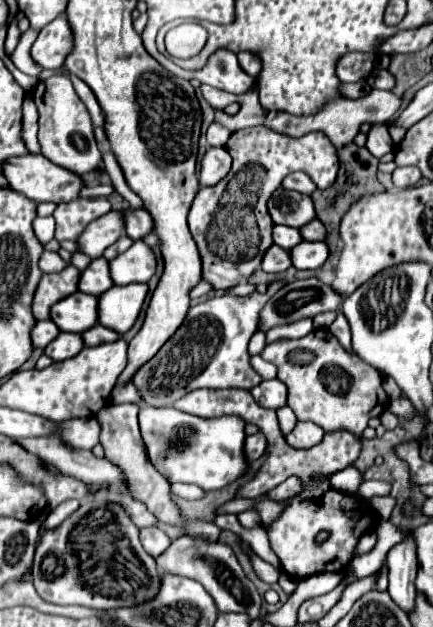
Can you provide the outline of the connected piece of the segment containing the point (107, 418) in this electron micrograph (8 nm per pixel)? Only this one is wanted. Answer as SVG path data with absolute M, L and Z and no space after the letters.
M107 404L105 408L101 408L101 412L97 412L97 422L101 424L101 446L105 450L105 458L113 460L113 464L117 464L123 472L125 472L125 480L129 480L129 484L133 484L133 488L129 488L129 494L135 500L141 500L147 504L149 512L153 512L153 516L165 524L177 526L181 528L183 536L197 536L201 540L217 540L219 538L219 528L211 522L203 522L203 520L189 520L181 514L179 506L173 502L171 494L169 494L169 482L165 480L165 476L161 476L153 464L147 458L147 452L143 450L143 440L139 434L139 424L137 424L137 412L139 406L137 404Z

